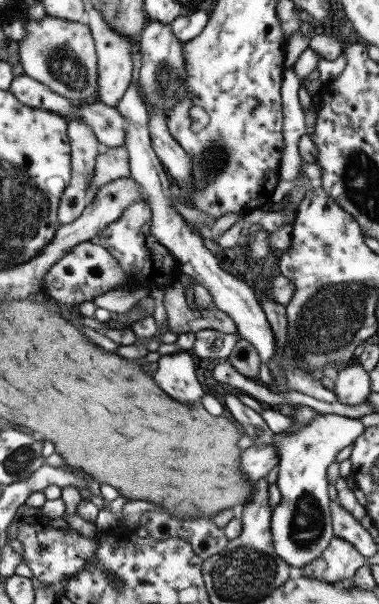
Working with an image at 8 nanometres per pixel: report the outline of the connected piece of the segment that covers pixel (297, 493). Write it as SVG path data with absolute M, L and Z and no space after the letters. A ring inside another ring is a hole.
M320 414L303 429L289 437L273 434L273 447L281 453L281 459L273 479L281 492L281 501L273 509L271 533L277 555L289 564L294 573L317 559L334 538L331 523L328 471L341 450L363 434L363 423L359 418L349 418L338 414Z

